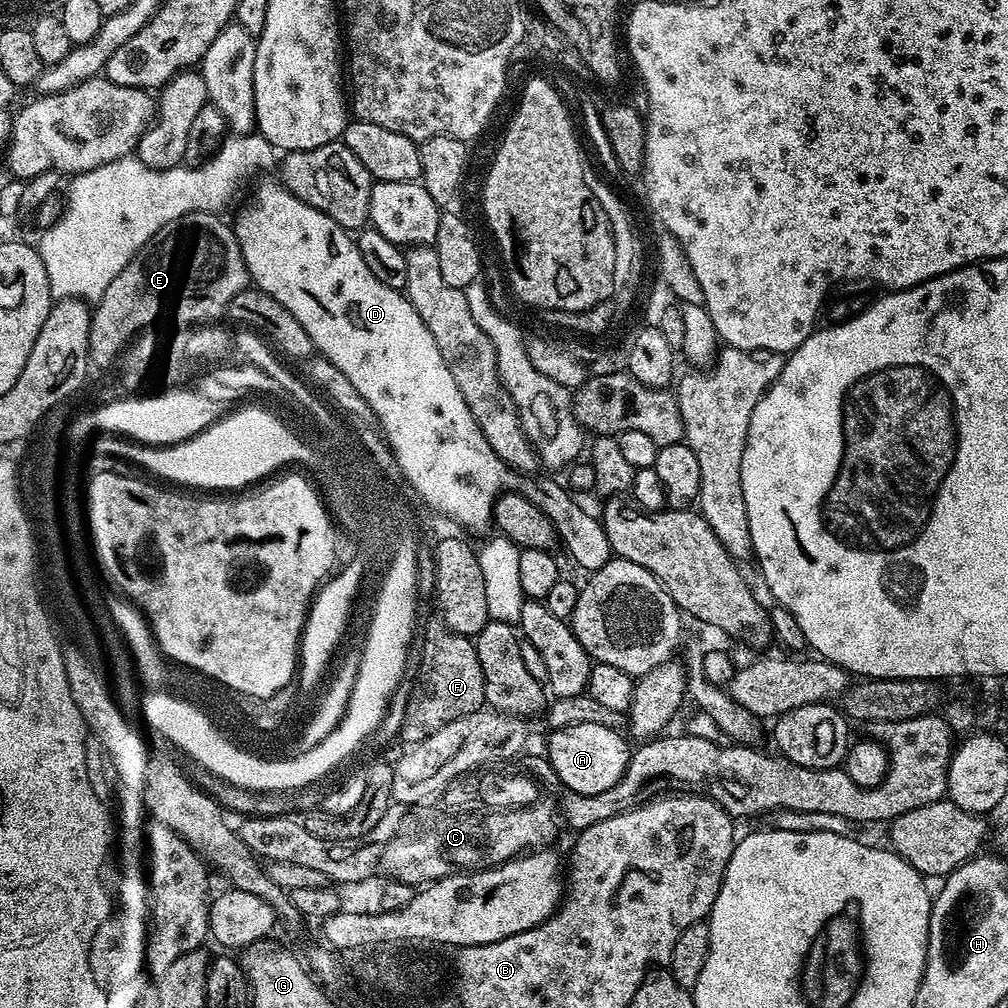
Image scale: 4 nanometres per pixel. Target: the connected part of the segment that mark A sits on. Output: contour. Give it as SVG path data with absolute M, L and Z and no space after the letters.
M601 724L555 729L548 740L546 759L556 771L556 780L564 783L567 791L578 794L602 794L602 790L610 790L622 778L630 755L629 741L618 733L616 728Z

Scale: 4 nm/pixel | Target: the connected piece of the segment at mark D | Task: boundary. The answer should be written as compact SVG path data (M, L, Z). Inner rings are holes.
M273 180L257 186L252 205L234 221L234 231L255 287L282 302L282 306L302 322L313 343L324 350L323 355L328 361L354 382L369 409L373 413L376 411L375 419L384 423L383 431L390 431L395 438L401 463L405 463L414 478L427 489L423 496L441 504L443 512L450 514L453 525L460 527L461 524L472 532L484 532L493 527L497 498L505 492L520 493L547 514L557 537L580 567L589 572L601 569L614 554L603 521L578 504L561 481L523 474L498 456L490 442L486 442L470 406L466 406L466 398L462 398L462 390L458 382L454 382L454 374L442 350L438 350L434 334L430 334L426 322L422 322L407 295L386 286L386 282L373 274L372 267L360 253L359 243L348 237L351 236L349 229L319 212L314 205L299 200L291 188Z

